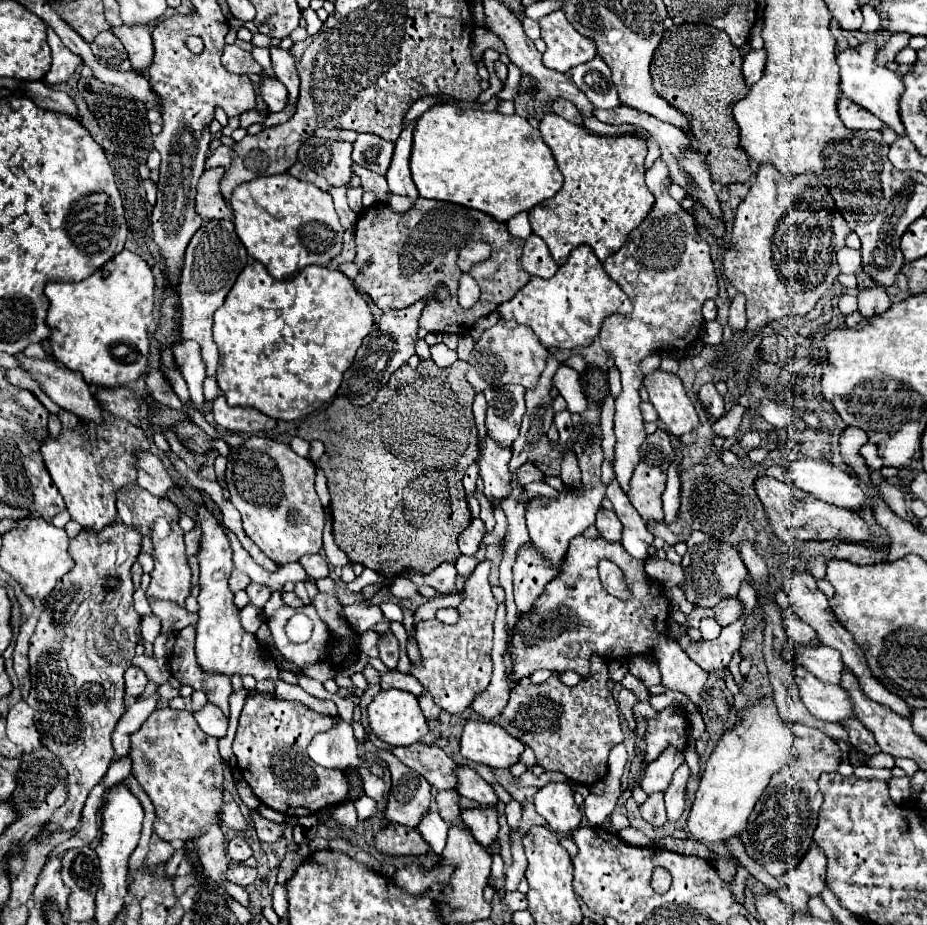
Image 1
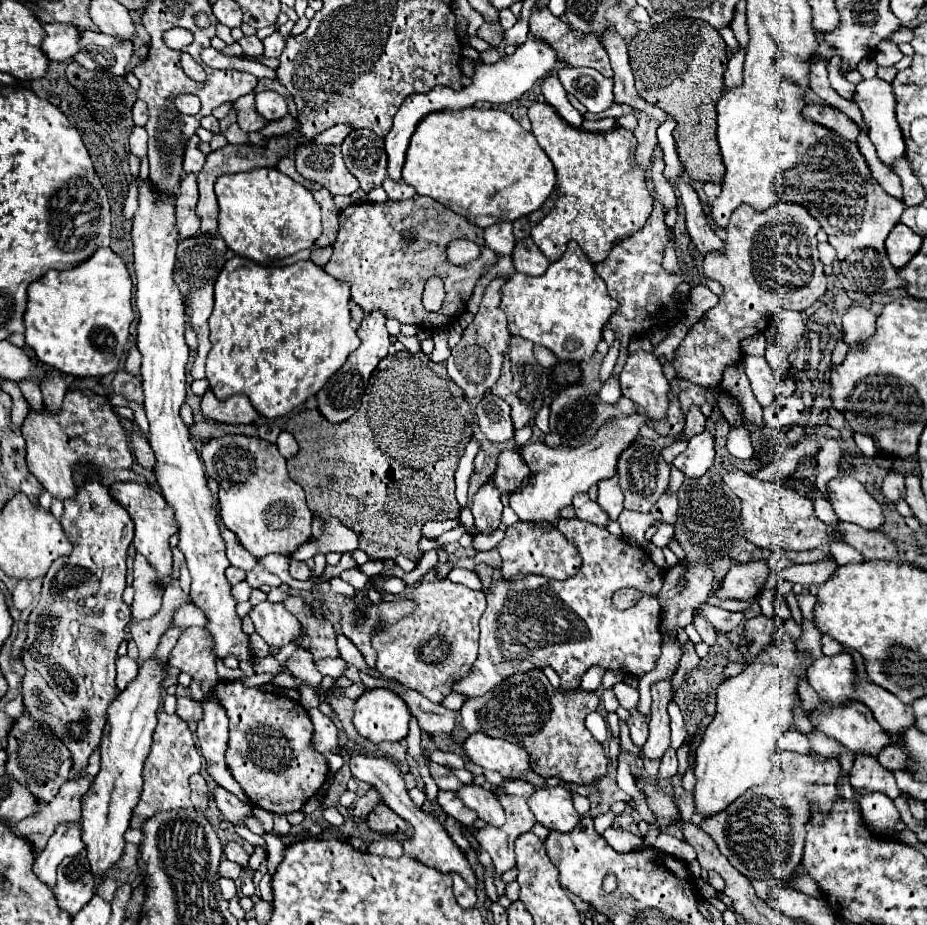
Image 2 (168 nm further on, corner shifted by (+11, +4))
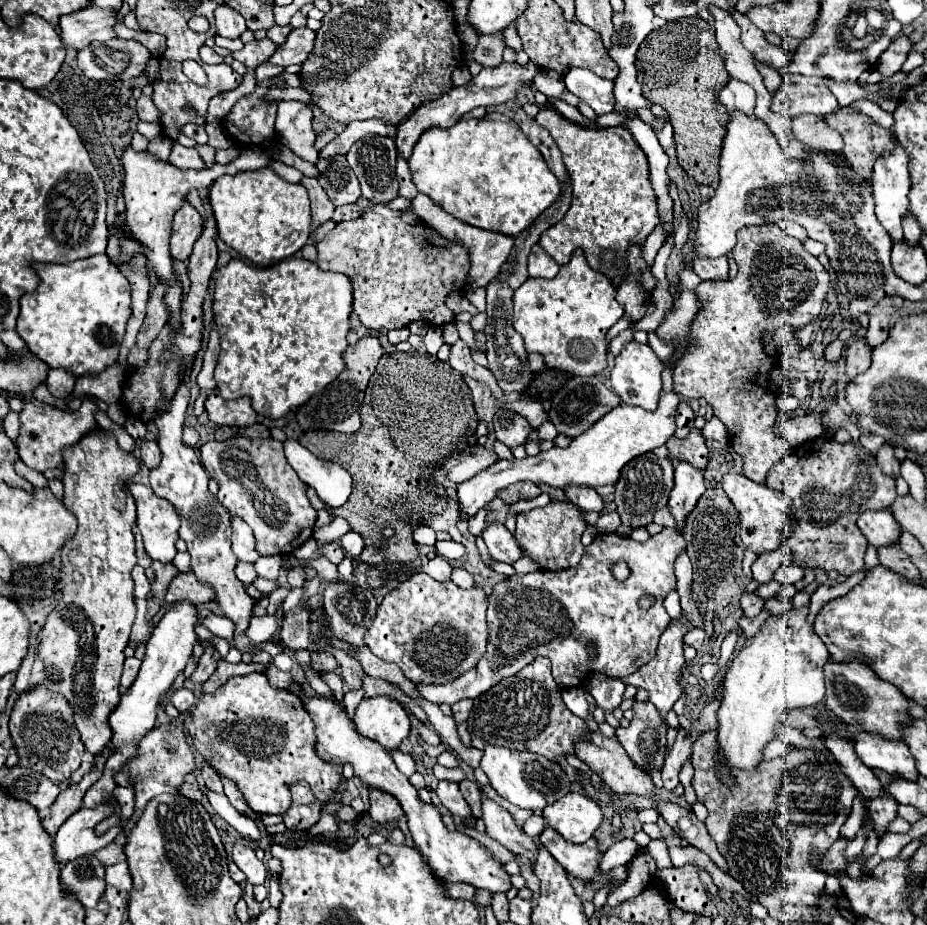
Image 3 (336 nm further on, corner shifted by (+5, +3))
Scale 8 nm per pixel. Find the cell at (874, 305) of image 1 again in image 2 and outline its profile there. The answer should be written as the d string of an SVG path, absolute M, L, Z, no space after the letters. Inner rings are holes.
M852 304L842 318L842 326L844 326L844 340L848 342L848 346L852 344L860 344L866 338L870 338L876 330L876 314L860 304Z

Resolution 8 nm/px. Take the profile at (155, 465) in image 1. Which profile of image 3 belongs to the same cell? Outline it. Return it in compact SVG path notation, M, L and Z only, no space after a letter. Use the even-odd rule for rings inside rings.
M152 439L152 441L144 441L142 447L140 447L140 453L142 453L142 463L148 465L150 469L158 467L160 463L160 449L158 449L158 443Z

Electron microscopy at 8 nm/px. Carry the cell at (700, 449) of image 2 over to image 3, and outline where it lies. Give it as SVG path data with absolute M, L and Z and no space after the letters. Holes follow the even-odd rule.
M680 463L676 465L676 485L670 493L670 501L668 501L668 509L672 513L672 517L676 519L676 529L682 531L686 517L692 513L692 509L696 507L698 499L704 493L704 471L694 471L694 467L690 467L690 463Z

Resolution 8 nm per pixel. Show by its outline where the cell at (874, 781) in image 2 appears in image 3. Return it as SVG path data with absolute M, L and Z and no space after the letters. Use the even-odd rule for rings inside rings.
M890 795L880 797L880 799L870 799L870 817L874 823L874 831L878 833L878 837L882 837L890 823L898 817L896 815L898 803L894 803L894 799L890 799Z

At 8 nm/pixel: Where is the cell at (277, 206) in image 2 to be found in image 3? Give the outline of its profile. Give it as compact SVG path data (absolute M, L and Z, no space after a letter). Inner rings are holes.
M256 169L256 171L240 171L236 175L222 175L210 187L210 205L218 227L218 237L238 251L242 257L250 259L260 267L268 267L274 261L284 257L292 257L300 251L308 241L310 231L310 199L304 185L294 185L278 177L272 169Z

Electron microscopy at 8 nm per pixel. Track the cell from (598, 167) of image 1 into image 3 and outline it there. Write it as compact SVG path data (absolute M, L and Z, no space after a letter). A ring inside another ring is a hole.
M544 107L536 121L546 127L562 151L572 177L572 205L564 219L542 233L540 247L558 263L570 261L574 249L582 249L588 265L608 279L626 277L628 247L644 243L658 225L654 191L648 179L646 155L634 143L626 127L584 127L562 117L554 107Z

